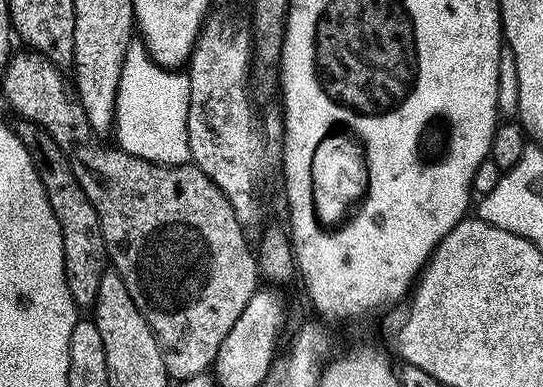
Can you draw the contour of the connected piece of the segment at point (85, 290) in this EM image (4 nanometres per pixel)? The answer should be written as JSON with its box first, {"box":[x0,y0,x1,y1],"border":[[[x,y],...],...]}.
{"box":[27,131,109,307],"border":[[[43,131],[33,133],[33,140],[27,142],[29,152],[33,156],[33,164],[37,168],[37,176],[41,176],[41,184],[45,188],[45,196],[49,200],[49,208],[53,208],[53,216],[57,216],[57,224],[61,228],[63,241],[63,259],[65,260],[65,280],[69,284],[69,292],[73,296],[76,307],[94,307],[97,290],[101,288],[101,276],[109,269],[107,245],[101,232],[101,220],[93,208],[87,195],[87,186],[79,183],[75,175],[68,151],[52,140]]]}

